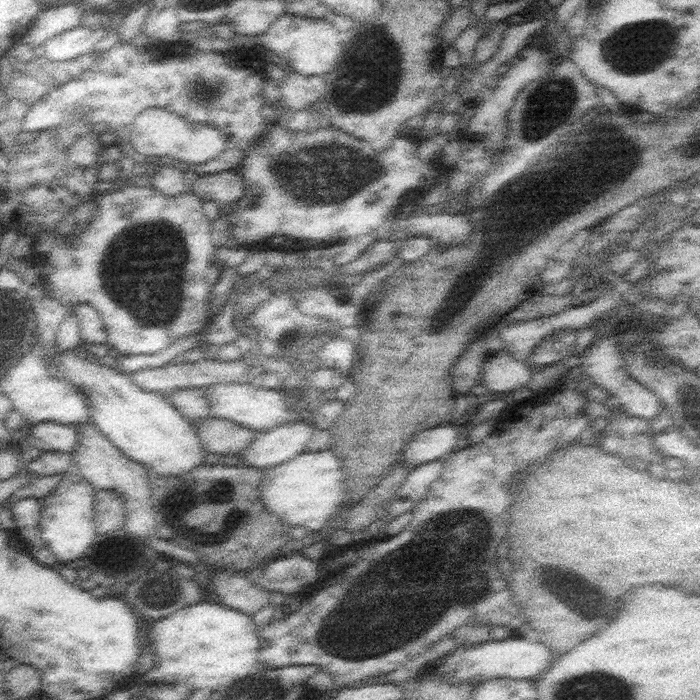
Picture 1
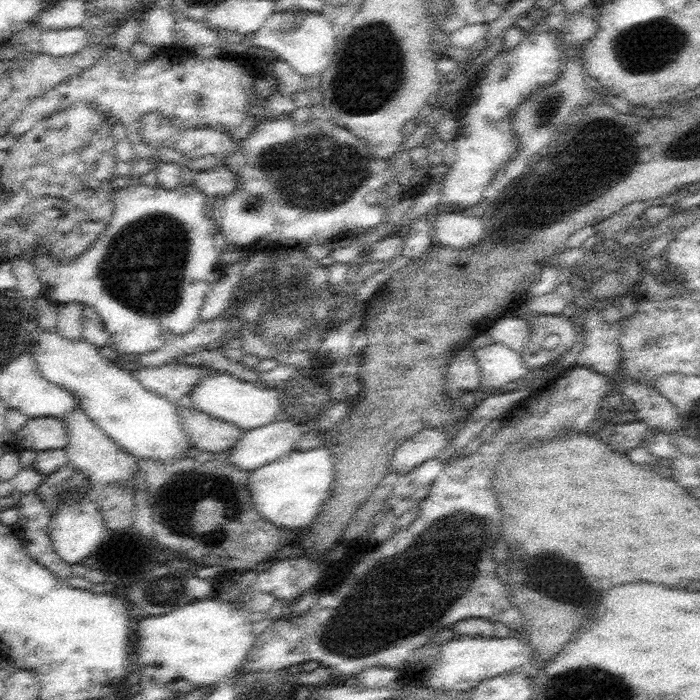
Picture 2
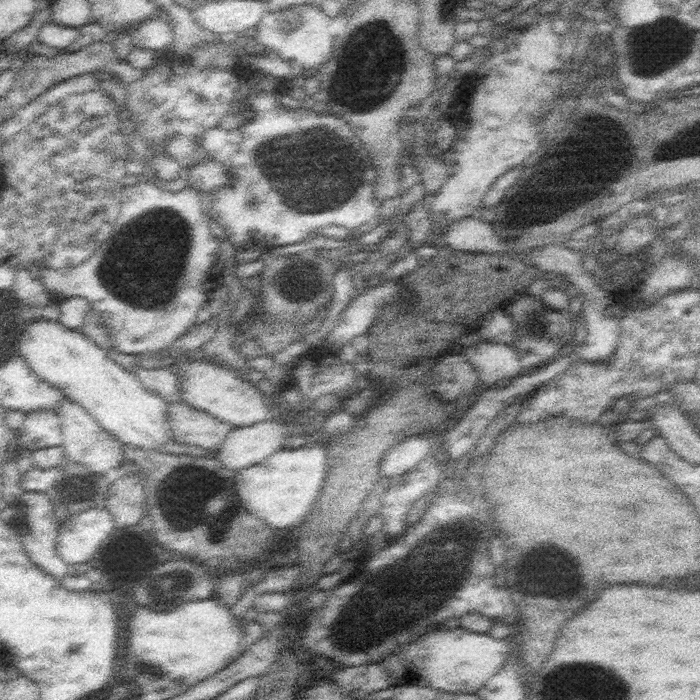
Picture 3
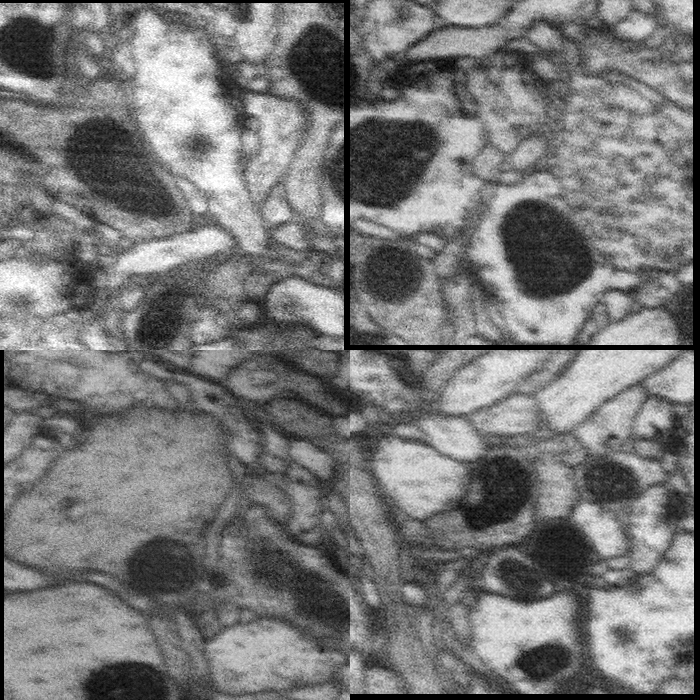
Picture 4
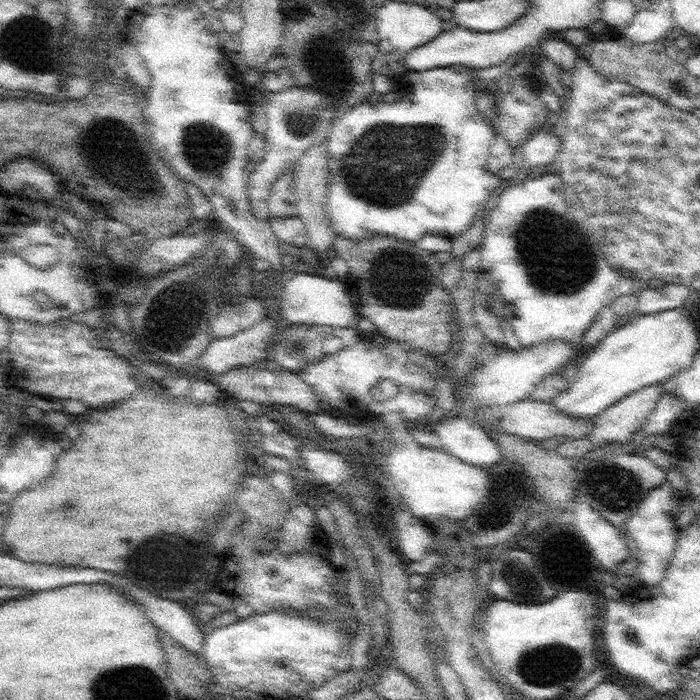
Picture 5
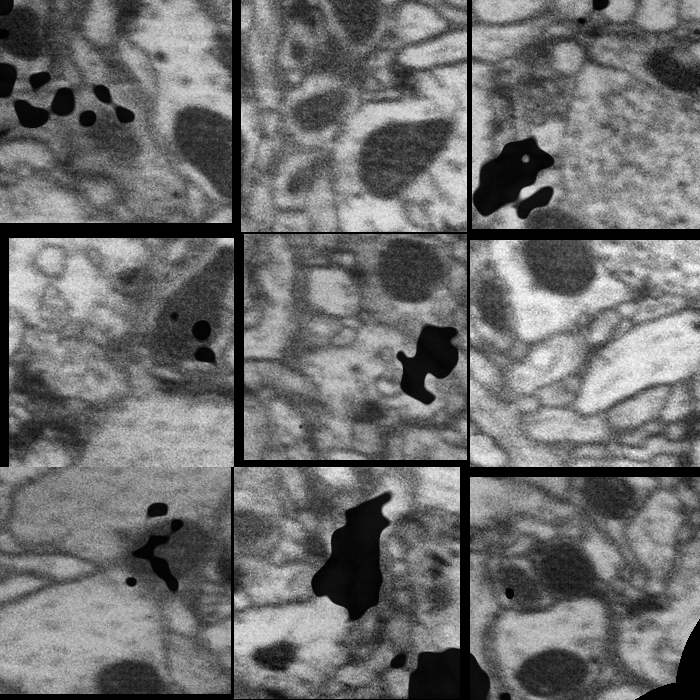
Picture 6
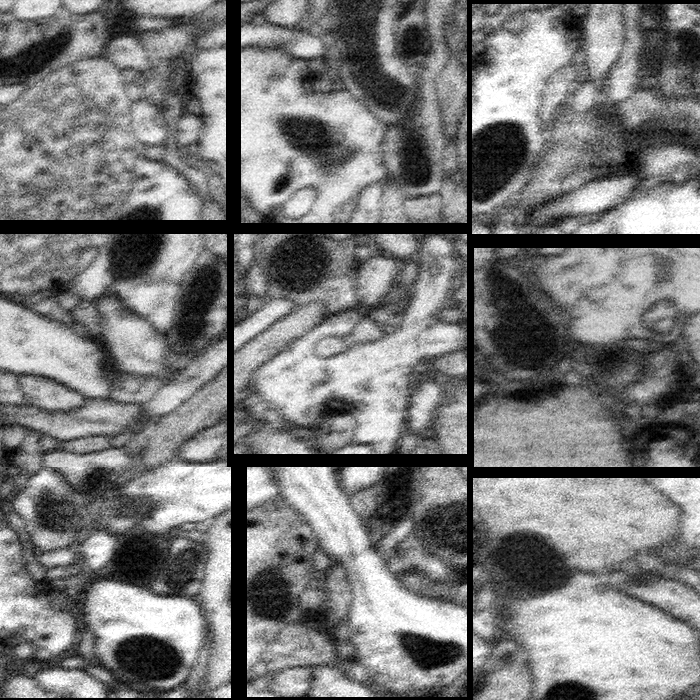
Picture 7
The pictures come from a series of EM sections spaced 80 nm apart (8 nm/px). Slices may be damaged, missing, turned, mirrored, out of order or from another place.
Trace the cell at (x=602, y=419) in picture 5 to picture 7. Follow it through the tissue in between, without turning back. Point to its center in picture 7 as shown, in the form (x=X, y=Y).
(x=45, y=393)

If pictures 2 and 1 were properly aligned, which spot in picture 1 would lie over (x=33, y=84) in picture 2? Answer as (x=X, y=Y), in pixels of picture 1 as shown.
(x=33, y=84)

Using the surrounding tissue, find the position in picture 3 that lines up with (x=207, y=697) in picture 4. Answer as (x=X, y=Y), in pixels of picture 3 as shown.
(x=496, y=698)

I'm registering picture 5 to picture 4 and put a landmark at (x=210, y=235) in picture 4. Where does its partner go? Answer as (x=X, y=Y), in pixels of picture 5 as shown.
(x=217, y=233)

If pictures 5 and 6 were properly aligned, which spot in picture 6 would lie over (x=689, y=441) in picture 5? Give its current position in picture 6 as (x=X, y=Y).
(x=691, y=447)

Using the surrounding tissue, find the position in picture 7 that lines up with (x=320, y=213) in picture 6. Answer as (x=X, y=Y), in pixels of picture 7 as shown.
(x=394, y=204)

